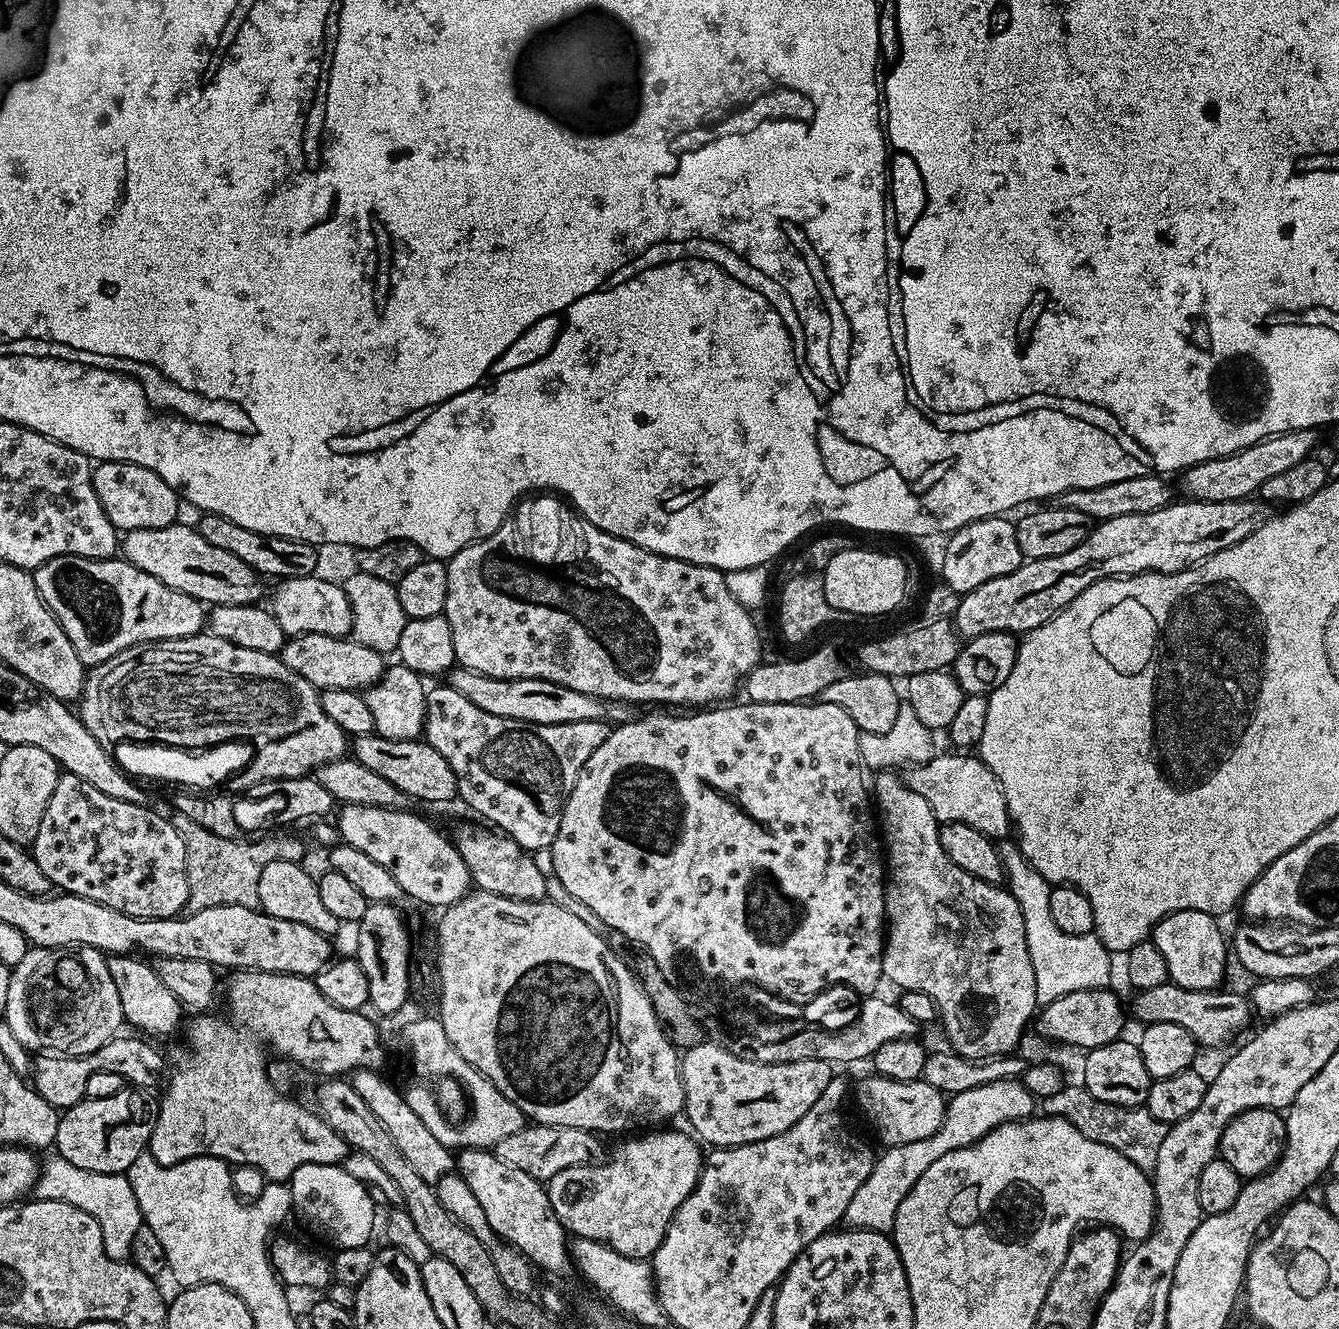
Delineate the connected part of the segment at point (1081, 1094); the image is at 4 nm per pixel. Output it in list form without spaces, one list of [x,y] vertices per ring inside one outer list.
[[[1065,1086],[1058,1094],[1050,1094],[1050,1098],[1039,1101],[1039,1115],[1061,1116],[1069,1120],[1086,1138],[1094,1138],[1094,1142],[1102,1142],[1102,1146],[1110,1146],[1118,1150],[1118,1154],[1126,1154],[1134,1166],[1151,1174],[1158,1162],[1158,1146],[1162,1146],[1162,1138],[1168,1133],[1169,1125],[1158,1122],[1147,1107],[1123,1108],[1110,1102],[1098,1102],[1094,1094],[1090,1094],[1083,1086]]]

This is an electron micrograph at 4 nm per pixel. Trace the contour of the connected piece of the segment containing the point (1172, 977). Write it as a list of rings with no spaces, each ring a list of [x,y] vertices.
[[[1178,910],[1162,918],[1152,928],[1152,944],[1162,950],[1166,958],[1168,979],[1186,990],[1216,990],[1224,980],[1224,971],[1230,964],[1230,944],[1224,940],[1217,917],[1202,914],[1202,910]]]

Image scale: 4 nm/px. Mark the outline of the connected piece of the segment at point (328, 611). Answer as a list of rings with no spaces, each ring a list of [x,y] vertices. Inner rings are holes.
[[[314,575],[281,579],[277,584],[280,585],[270,592],[270,610],[274,618],[278,618],[278,626],[282,626],[285,637],[302,634],[347,637],[351,633],[353,617],[350,599],[341,585],[324,582]]]

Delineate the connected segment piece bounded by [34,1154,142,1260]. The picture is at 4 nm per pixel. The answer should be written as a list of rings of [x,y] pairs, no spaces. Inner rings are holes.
[[[52,1154],[48,1161],[43,1161],[34,1196],[38,1200],[70,1202],[70,1206],[86,1210],[86,1214],[90,1214],[90,1218],[102,1226],[106,1254],[115,1260],[128,1260],[131,1257],[134,1234],[138,1234],[142,1221],[138,1198],[134,1198],[134,1186],[130,1186],[127,1175],[82,1170],[82,1166],[74,1166],[74,1162],[66,1162],[66,1158]]]

